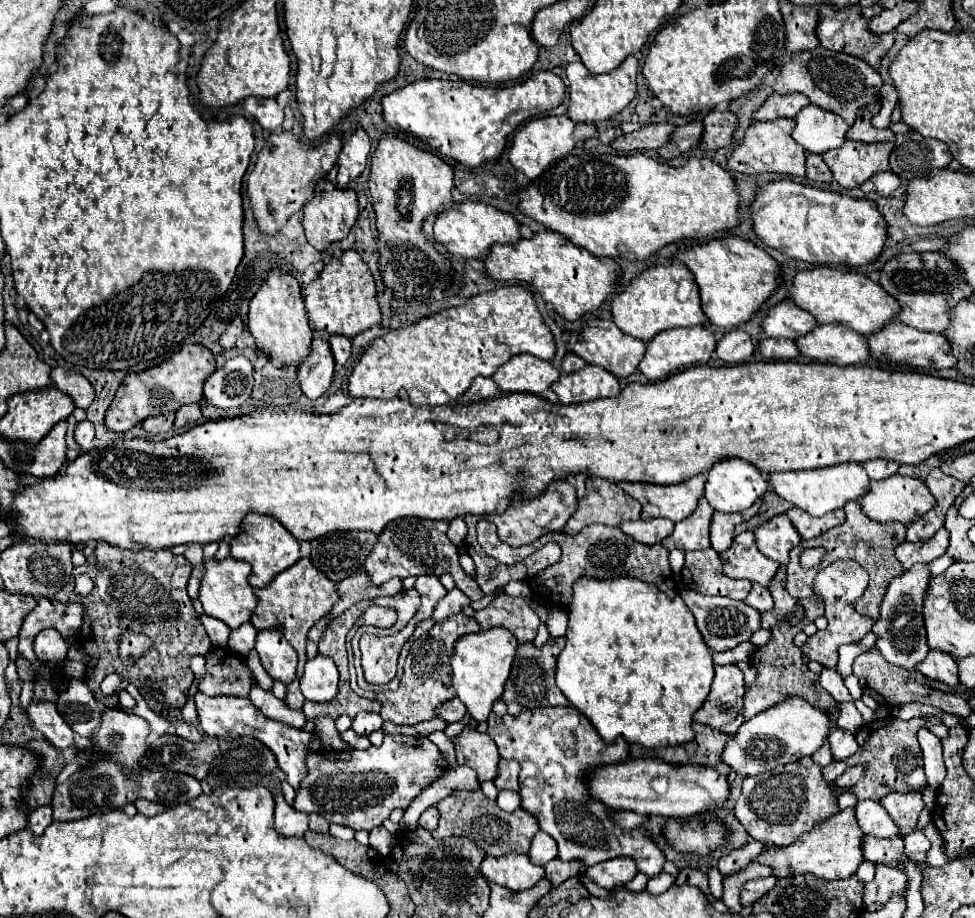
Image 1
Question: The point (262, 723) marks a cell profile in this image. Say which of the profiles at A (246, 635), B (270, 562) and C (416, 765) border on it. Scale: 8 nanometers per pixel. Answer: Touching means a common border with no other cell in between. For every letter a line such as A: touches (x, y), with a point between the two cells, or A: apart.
A: apart
B: apart
C: touches (306, 771)

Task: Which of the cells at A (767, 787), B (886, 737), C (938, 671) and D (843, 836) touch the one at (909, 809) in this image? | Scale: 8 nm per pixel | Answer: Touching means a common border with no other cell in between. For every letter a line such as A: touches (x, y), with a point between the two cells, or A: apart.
A: apart
B: touches (899, 791)
C: apart
D: apart

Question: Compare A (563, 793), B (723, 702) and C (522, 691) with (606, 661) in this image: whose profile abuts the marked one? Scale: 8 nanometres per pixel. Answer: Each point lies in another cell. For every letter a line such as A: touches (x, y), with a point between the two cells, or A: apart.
A: touches (596, 728)
B: touches (706, 696)
C: touches (555, 671)

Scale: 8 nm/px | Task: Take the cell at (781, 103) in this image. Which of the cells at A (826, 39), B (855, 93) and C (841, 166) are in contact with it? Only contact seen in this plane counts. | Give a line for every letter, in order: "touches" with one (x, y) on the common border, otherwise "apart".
A: apart
B: touches (793, 93)
C: apart

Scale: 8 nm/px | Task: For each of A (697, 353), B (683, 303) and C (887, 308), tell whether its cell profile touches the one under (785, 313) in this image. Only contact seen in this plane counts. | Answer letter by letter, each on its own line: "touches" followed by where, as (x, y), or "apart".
A: apart
B: apart
C: touches (807, 310)

